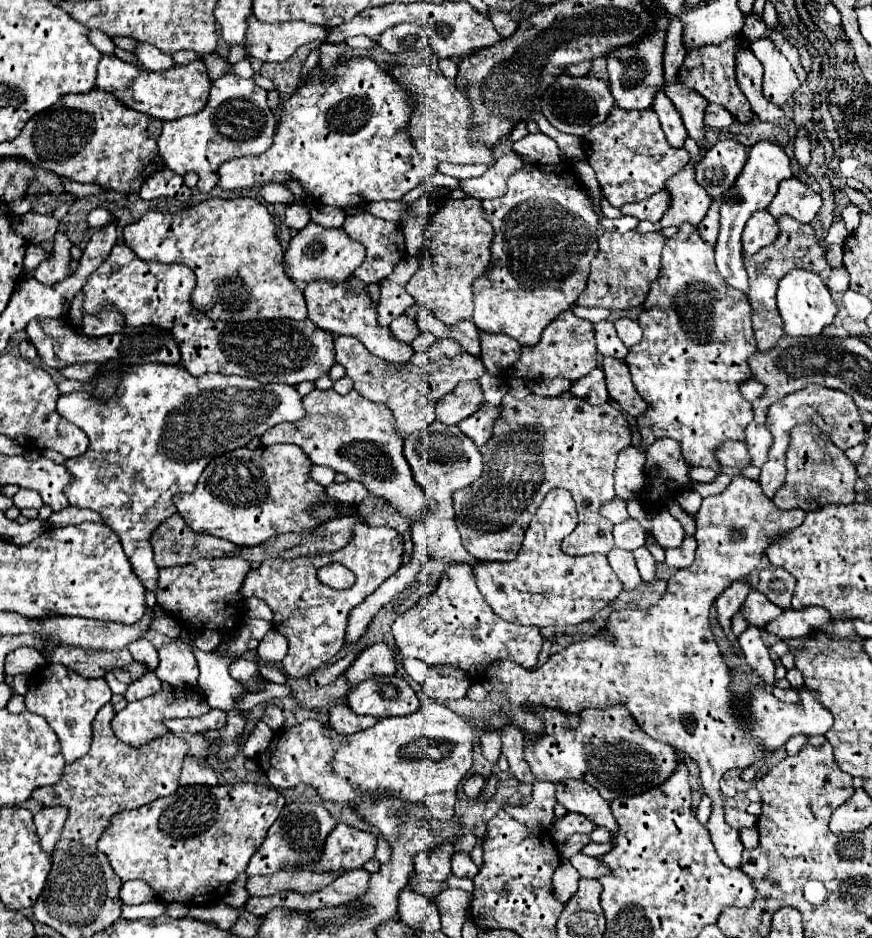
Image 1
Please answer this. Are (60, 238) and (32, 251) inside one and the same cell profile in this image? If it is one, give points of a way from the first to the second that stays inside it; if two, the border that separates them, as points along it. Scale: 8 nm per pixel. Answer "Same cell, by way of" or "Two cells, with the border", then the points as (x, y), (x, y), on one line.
Two cells, with the border (31, 274), (32, 271), (42, 261), (45, 261), (47, 258), (51, 257), (50, 252)

